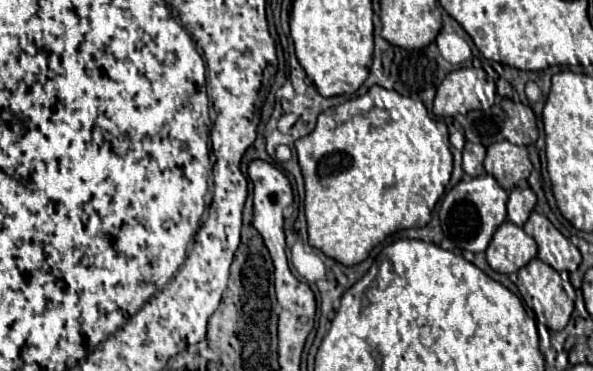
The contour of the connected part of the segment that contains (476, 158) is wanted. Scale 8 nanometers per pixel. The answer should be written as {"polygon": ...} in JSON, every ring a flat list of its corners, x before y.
{"polygon":[[465,142,465,148,463,148,463,170,465,170,465,174,469,174,469,176,485,174,483,160,485,160,485,146]]}

